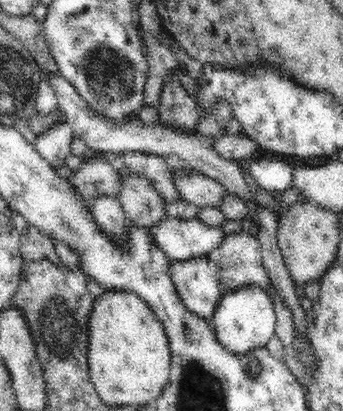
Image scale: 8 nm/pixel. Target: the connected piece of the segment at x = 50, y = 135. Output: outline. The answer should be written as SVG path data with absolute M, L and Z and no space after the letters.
M58 122L40 133L34 142L35 149L41 157L50 163L54 168L65 164L65 158L71 154L70 143L74 140L74 133L71 126L66 122Z

